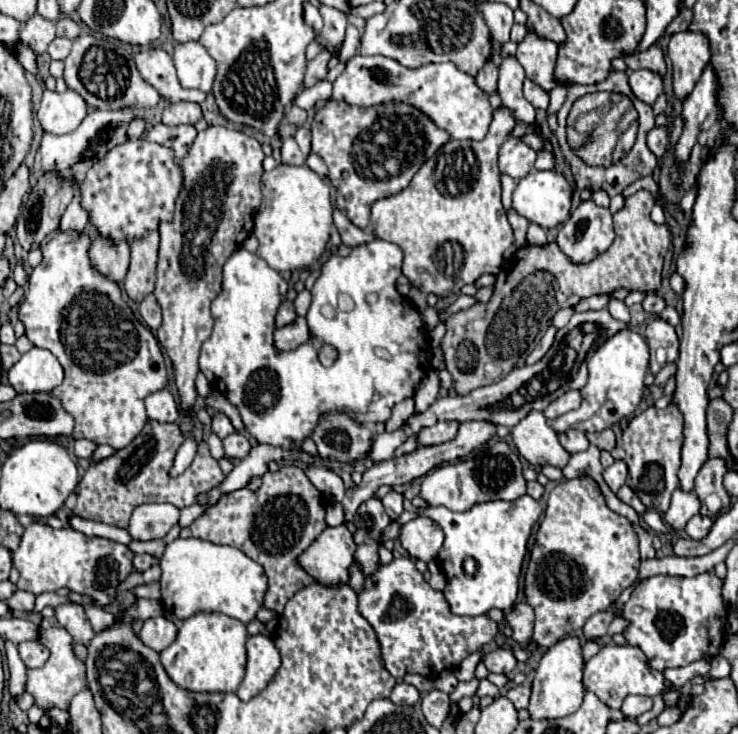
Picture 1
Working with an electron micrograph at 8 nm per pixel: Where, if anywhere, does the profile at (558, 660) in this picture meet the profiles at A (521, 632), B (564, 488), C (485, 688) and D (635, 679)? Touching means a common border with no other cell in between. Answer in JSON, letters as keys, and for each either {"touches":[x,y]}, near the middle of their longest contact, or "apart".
{"A":"apart","B":{"touches":[560,639]},"C":"apart","D":{"touches":[582,676]}}

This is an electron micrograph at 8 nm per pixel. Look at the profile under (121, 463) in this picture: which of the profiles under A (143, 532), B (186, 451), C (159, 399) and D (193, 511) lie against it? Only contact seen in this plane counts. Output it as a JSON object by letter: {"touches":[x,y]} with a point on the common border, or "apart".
{"A":{"touches":[148,503]},"B":{"touches":[173,461]},"C":{"touches":[161,422]},"D":{"touches":[187,506]}}

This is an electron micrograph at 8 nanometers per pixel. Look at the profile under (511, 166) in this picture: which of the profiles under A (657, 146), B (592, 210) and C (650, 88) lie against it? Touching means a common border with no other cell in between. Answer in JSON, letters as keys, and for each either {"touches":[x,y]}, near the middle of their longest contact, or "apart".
{"A":"apart","B":"apart","C":"apart"}

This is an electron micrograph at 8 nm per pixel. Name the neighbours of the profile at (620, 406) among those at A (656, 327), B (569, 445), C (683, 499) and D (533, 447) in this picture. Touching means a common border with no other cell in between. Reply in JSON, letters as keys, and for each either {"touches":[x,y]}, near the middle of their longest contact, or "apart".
{"A":{"touches":[647,345]},"B":{"touches":[573,428]},"C":"apart","D":{"touches":[552,429]}}

